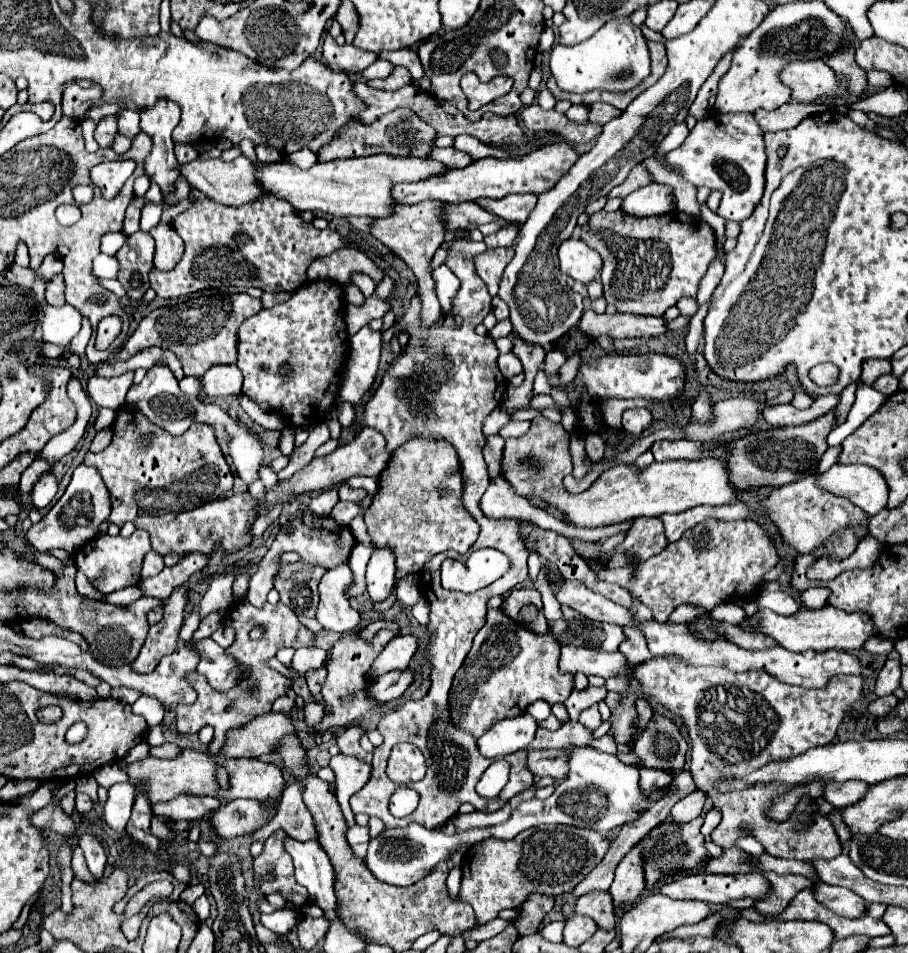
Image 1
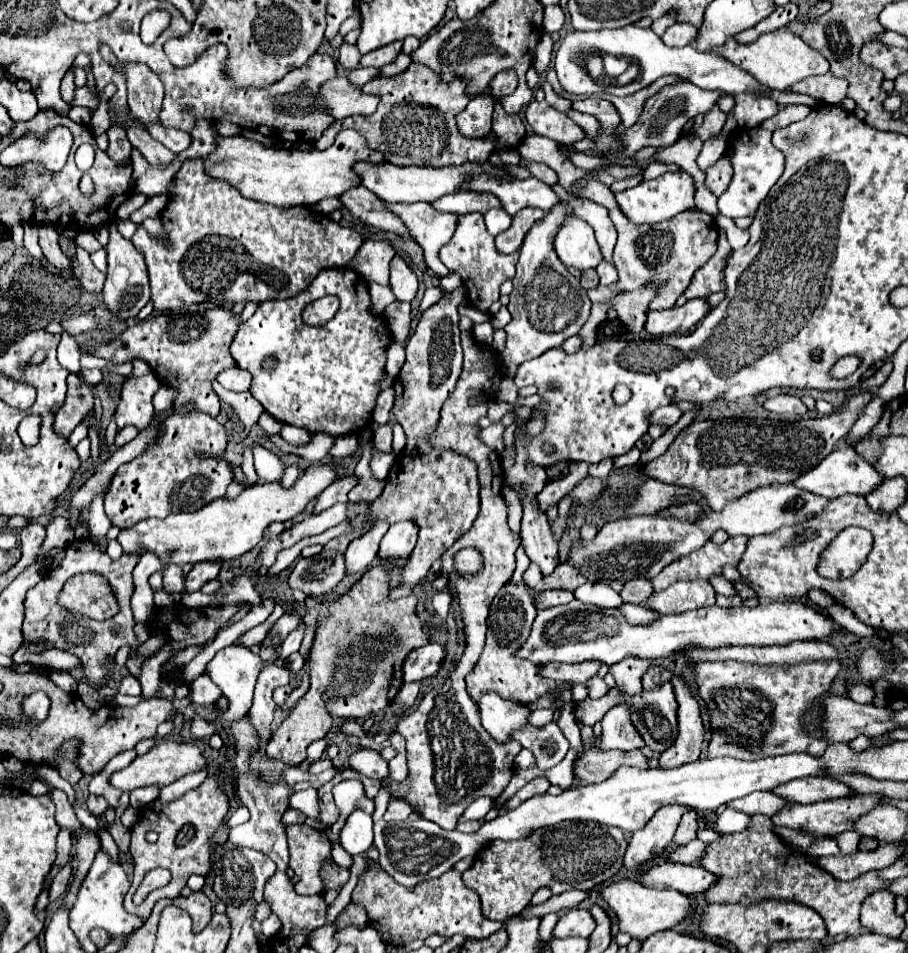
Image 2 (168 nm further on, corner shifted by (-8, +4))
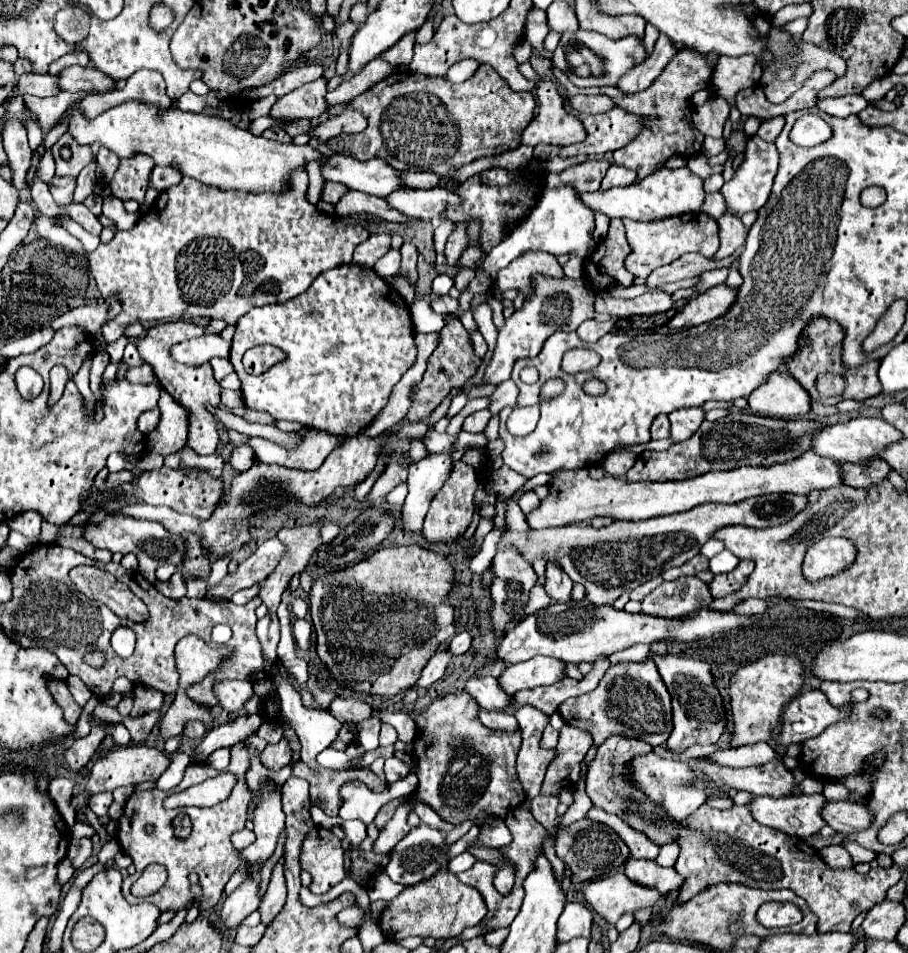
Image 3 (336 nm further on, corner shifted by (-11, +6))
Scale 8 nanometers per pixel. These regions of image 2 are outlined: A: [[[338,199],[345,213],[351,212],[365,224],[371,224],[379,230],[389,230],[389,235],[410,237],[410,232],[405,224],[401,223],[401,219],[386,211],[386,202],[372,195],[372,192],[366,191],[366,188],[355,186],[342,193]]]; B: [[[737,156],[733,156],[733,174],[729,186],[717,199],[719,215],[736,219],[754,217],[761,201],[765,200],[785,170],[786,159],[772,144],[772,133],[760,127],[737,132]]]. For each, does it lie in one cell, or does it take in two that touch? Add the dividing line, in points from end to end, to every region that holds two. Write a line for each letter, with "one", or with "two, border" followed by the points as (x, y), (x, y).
A: one
B: one

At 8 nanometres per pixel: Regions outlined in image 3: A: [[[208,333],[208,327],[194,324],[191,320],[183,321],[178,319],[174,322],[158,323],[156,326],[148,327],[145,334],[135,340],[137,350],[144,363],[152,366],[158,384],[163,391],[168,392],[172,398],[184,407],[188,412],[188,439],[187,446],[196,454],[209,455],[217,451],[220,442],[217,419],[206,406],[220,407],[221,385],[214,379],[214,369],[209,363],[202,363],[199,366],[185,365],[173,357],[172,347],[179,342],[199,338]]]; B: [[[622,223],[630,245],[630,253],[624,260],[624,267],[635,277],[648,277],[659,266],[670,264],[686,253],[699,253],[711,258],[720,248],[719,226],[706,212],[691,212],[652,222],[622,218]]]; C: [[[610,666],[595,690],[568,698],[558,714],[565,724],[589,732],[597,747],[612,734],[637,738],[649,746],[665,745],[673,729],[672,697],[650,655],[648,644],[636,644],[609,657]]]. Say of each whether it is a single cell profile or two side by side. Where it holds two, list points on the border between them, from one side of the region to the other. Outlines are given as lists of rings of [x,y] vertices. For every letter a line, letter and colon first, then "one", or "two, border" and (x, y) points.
A: one
B: one
C: two, border (651, 657), (649, 656), (637, 662), (620, 662), (610, 665)

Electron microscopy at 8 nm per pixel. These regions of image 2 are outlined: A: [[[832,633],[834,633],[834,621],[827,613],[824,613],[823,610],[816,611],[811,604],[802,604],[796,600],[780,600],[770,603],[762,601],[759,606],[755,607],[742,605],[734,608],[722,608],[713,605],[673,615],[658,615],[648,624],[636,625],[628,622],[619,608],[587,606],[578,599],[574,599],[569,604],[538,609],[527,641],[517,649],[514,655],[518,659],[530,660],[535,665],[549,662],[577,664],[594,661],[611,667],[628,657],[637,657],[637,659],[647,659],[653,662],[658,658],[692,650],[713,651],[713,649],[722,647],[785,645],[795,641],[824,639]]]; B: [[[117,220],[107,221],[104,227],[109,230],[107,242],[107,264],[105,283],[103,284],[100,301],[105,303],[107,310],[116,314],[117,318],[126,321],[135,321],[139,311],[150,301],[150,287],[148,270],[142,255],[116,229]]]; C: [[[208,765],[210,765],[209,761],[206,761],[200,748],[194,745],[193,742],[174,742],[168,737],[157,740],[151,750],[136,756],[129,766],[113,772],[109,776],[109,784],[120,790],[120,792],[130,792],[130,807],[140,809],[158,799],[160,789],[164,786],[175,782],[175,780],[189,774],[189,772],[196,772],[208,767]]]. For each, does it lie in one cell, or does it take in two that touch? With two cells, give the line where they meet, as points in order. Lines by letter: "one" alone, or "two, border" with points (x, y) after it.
A: one
B: one
C: two, border (160, 788), (157, 785), (150, 784), (135, 788), (130, 792)

